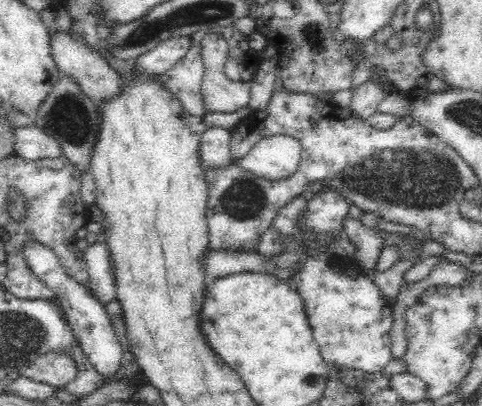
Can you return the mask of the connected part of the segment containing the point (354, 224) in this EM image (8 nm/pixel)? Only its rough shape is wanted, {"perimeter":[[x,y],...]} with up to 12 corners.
{"perimeter":[[349,215],[343,230],[355,245],[353,260],[373,274],[386,246],[381,231],[374,233]]}

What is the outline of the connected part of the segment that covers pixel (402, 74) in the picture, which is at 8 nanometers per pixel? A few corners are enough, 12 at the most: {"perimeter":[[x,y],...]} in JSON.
{"perimeter":[[393,30],[401,45],[390,51],[382,42],[365,60],[382,68],[394,89],[410,100],[442,93],[449,85],[422,61],[430,32]]}

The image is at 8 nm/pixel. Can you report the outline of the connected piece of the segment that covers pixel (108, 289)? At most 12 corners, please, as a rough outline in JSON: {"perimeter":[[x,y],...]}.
{"perimeter":[[106,243],[83,252],[88,286],[105,306],[117,298],[112,259]]}

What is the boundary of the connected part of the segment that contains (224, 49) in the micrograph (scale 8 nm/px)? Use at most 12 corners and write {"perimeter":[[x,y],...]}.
{"perimeter":[[200,40],[206,113],[236,112],[251,99],[251,81],[227,77],[229,43]]}

